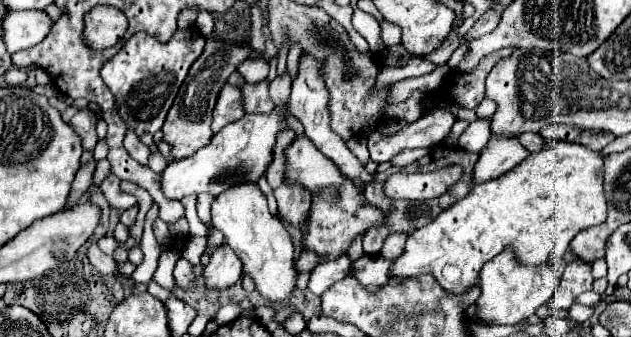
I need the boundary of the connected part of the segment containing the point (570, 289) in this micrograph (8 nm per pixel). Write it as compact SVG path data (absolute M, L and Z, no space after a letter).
M573 261L565 267L563 277L561 277L553 297L537 309L537 315L541 319L545 319L545 317L565 319L571 303L575 301L575 297L581 295L583 291L591 291L591 289L593 289L591 267L585 267L585 263Z

